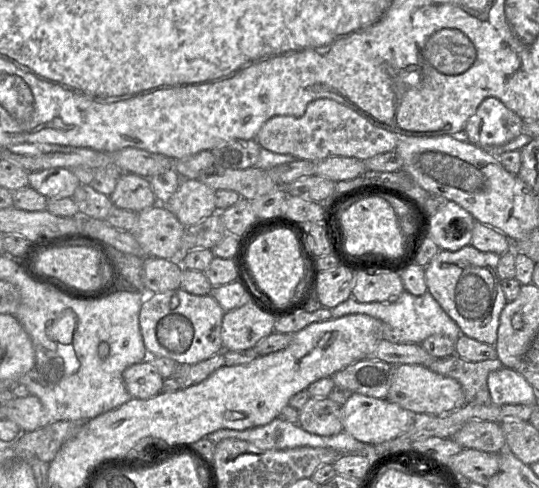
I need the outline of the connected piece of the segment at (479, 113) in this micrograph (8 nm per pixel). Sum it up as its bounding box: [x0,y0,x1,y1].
[461,97,523,149]

